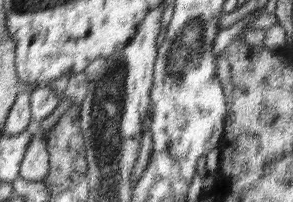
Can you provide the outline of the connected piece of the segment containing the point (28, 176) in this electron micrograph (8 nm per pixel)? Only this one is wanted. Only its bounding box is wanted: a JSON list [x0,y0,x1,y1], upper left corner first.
[19,136,50,181]

